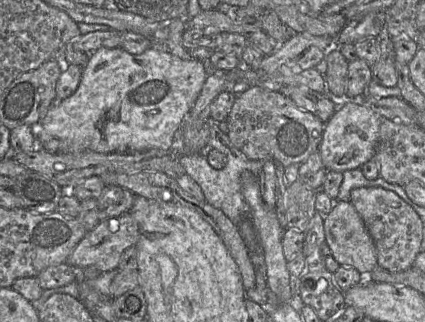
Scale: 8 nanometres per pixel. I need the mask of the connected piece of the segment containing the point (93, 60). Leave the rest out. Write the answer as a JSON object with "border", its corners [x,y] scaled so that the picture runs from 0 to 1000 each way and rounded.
{"border":[[[282,146],[235,149],[209,171],[205,199],[195,208],[188,258],[181,280],[160,304],[136,323],[125,323],[96,370],[96,376],[73,391],[78,419],[87,438],[87,463],[132,478],[186,475],[195,469],[219,469],[240,478],[313,478],[353,463],[376,463],[395,469],[407,460],[407,429],[421,401],[435,360],[454,335],[475,270],[485,252],[487,227],[478,193],[461,183],[431,186],[374,146],[355,146],[332,168],[306,168]]]}

